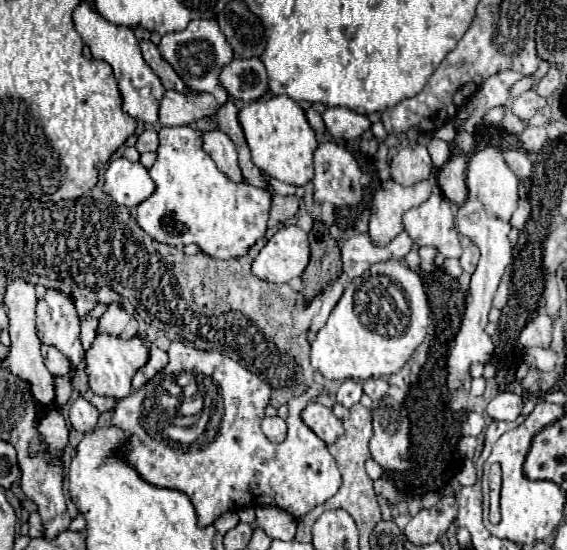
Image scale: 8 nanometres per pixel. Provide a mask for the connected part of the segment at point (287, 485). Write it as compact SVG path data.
M173 340L169 350L169 364L159 376L175 378L181 372L191 372L195 376L197 388L201 388L203 408L197 412L197 418L191 418L191 424L183 424L181 418L165 412L165 406L159 402L159 378L149 382L145 388L135 390L133 394L121 398L113 412L113 426L131 432L131 440L125 446L127 462L155 486L169 486L181 490L189 496L195 506L199 526L213 524L225 512L237 512L251 504L277 506L289 514L301 518L317 504L327 502L341 486L341 474L333 456L327 450L327 444L321 438L295 438L295 446L279 446L267 440L261 432L261 420L265 417L265 406L269 402L269 386L249 372L239 362L223 356L215 350L197 350L179 340Z

